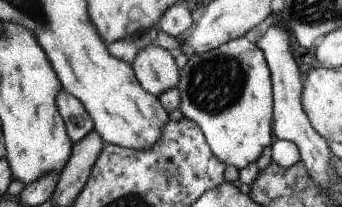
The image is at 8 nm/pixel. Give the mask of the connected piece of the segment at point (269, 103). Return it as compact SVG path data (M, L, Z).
M241 36L205 53L189 56L185 66L180 69L181 79L177 88L182 99L181 113L201 127L214 154L221 161L227 162L228 166L243 169L255 163L261 151L273 143L274 93L271 93L269 68L262 48Z

